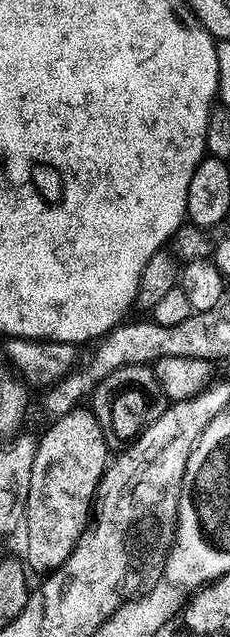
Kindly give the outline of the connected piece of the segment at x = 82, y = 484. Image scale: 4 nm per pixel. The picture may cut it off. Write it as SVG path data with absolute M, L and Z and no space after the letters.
M73 409L68 414L58 415L52 422L55 423L43 435L41 433L38 435L35 443L35 455L33 456L33 472L29 472L29 500L27 501L27 512L25 515L25 530L27 526L27 554L25 553L25 562L32 571L43 570L42 572L50 572L57 569L61 564L65 564L65 560L69 560L77 540L82 536L83 529L87 527L87 523L93 513L95 489L99 487L99 481L103 479L103 471L107 469L109 461L109 447L103 435L103 429L90 409Z

